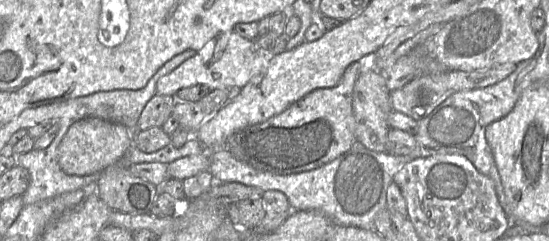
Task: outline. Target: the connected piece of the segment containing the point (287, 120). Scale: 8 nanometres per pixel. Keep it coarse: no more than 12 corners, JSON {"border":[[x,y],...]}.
{"border":[[350,64],[335,87],[232,134],[258,171],[306,172],[357,142]]}

